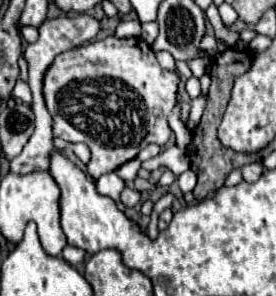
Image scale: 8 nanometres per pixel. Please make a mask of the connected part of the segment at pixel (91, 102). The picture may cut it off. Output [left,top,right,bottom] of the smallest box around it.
[44,37,180,179]

